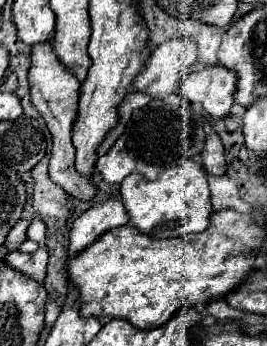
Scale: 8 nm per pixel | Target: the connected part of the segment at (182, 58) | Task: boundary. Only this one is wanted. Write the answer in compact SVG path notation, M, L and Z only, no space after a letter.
M178 37L156 47L146 61L142 73L134 79L134 87L154 99L164 99L180 91L182 69L196 63L198 47L190 39Z

